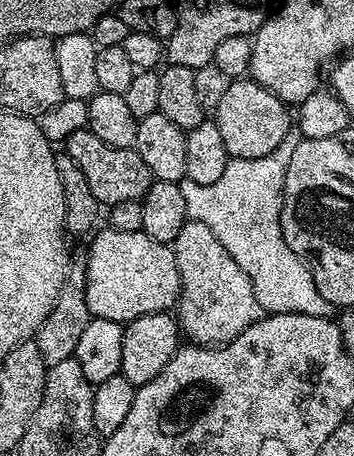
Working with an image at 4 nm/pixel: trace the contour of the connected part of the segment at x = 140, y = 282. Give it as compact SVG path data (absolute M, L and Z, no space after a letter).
M101 230L90 239L91 251L85 254L87 285L83 291L92 318L126 324L142 314L170 311L179 301L179 273L174 249L168 243L153 240L142 230Z

